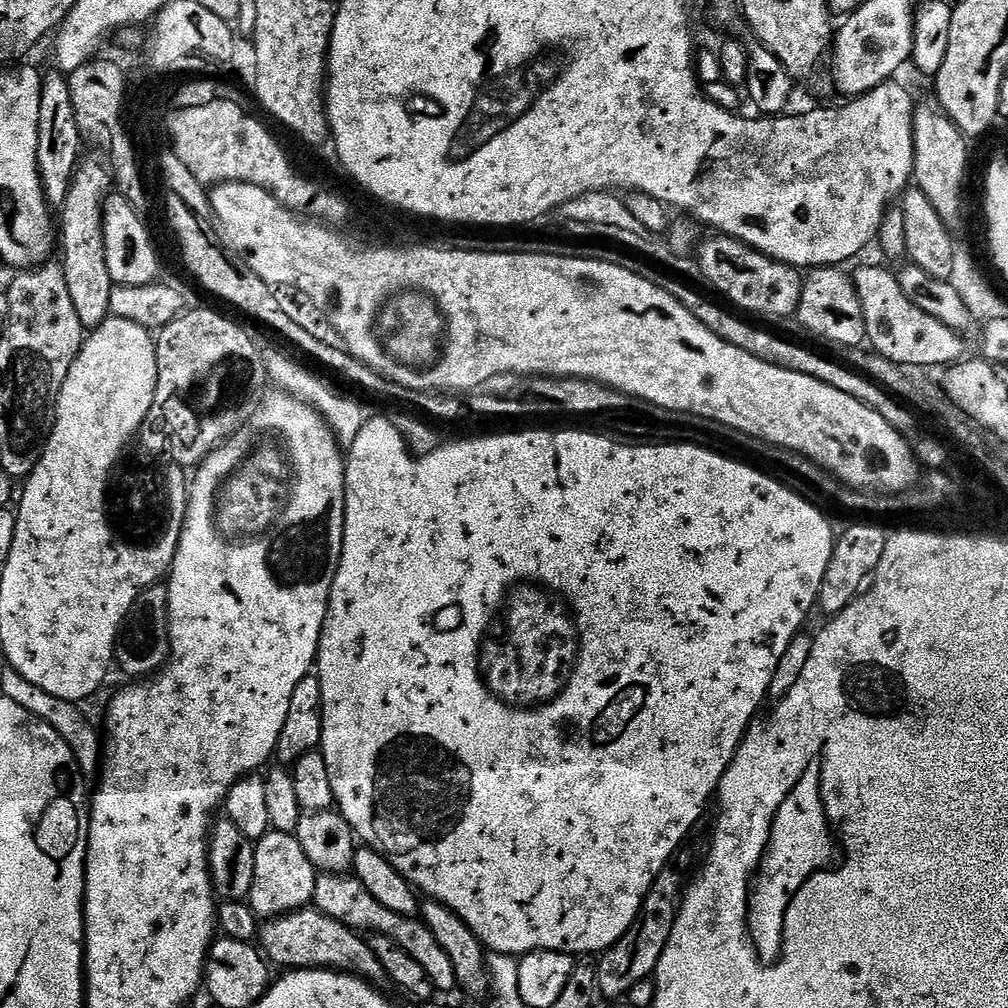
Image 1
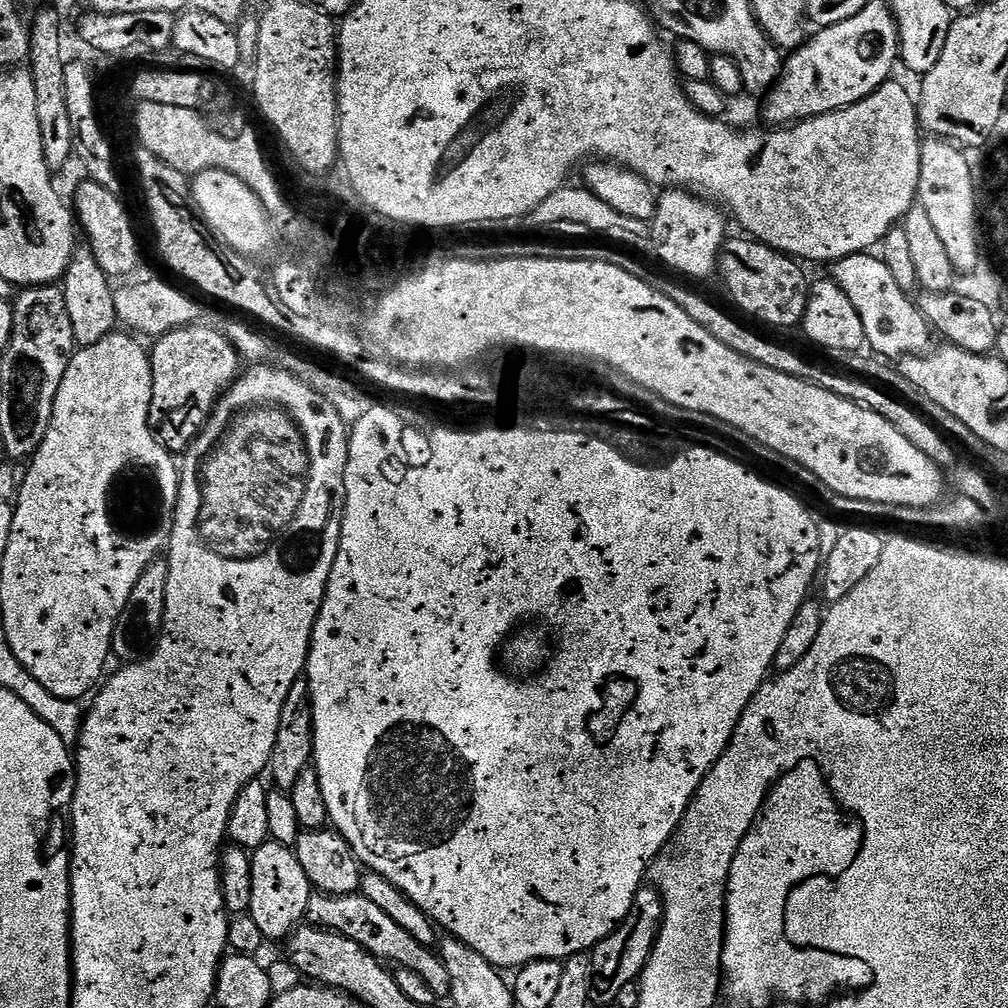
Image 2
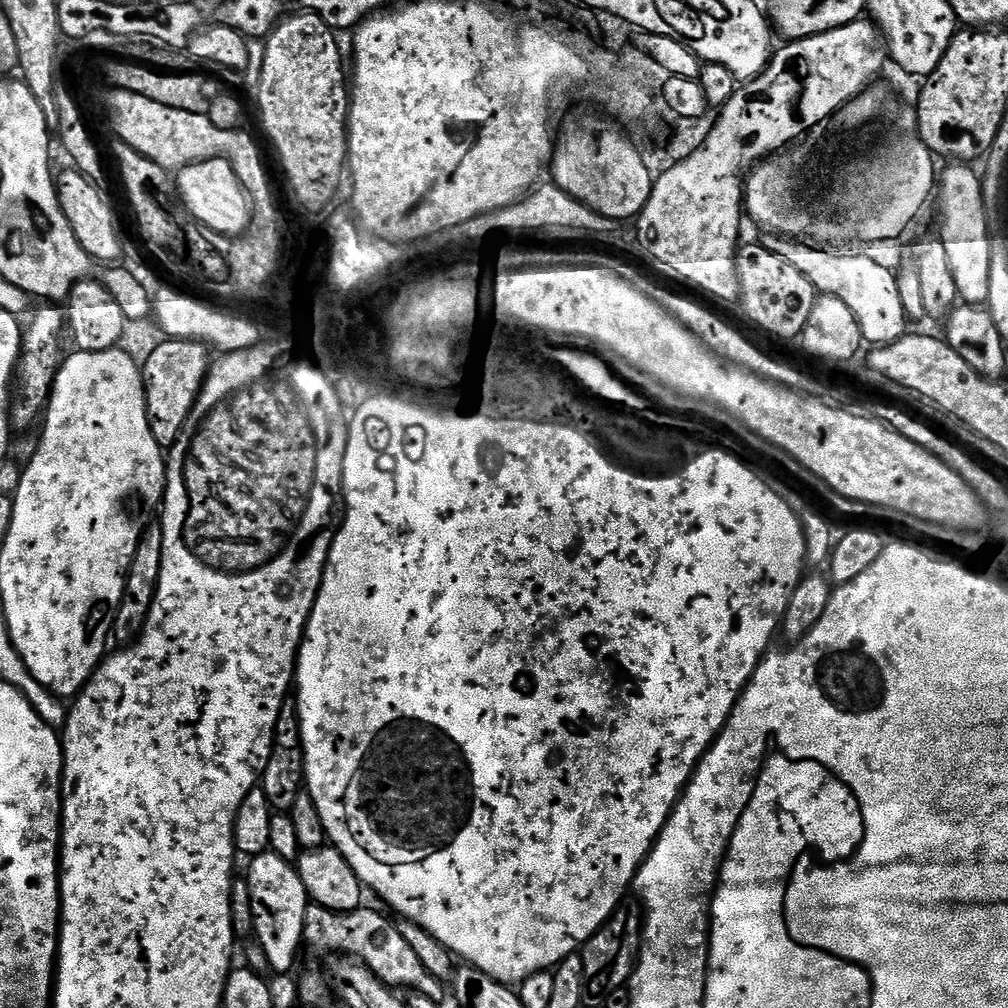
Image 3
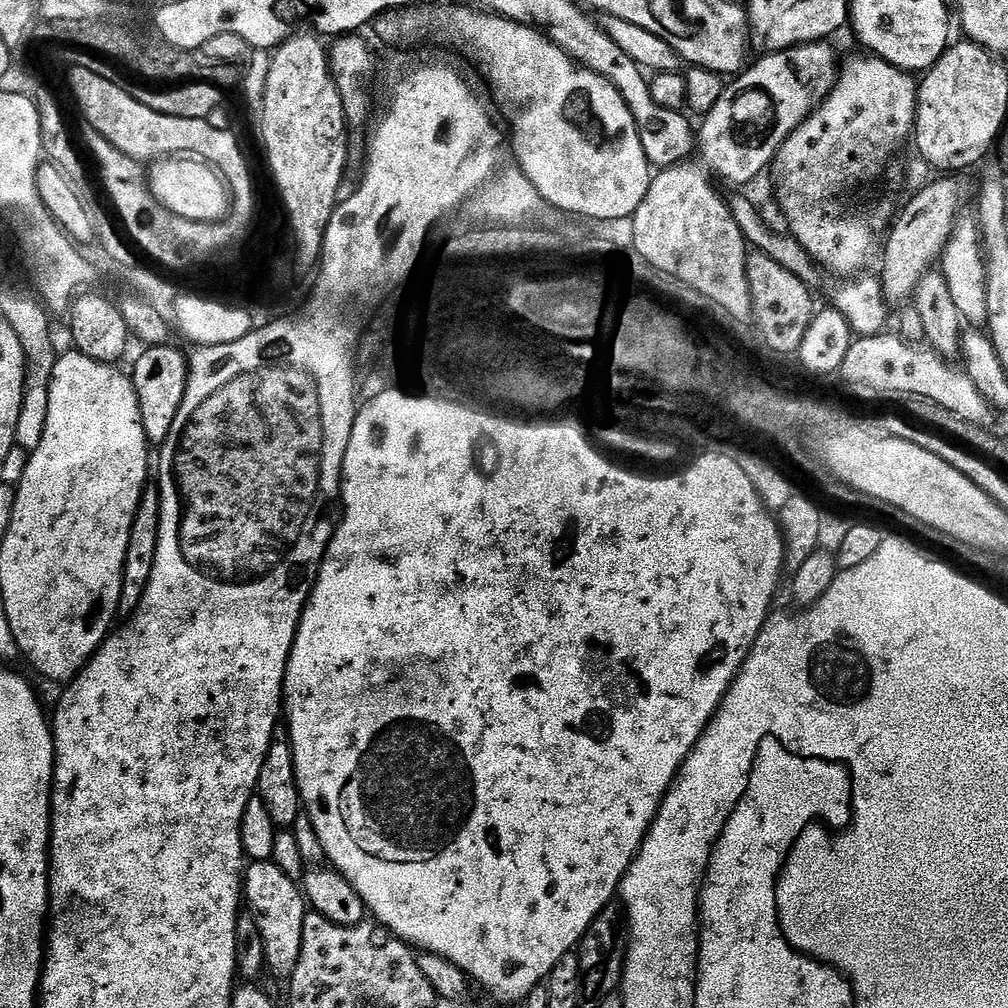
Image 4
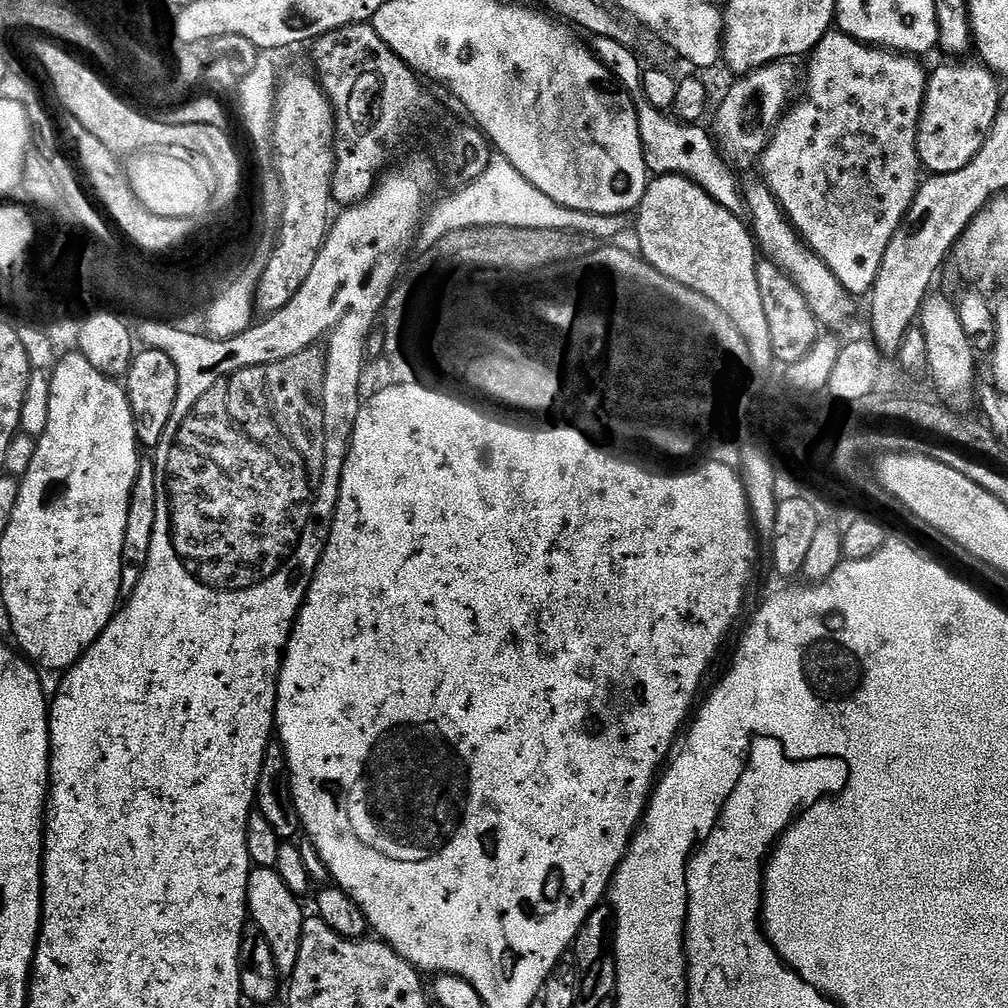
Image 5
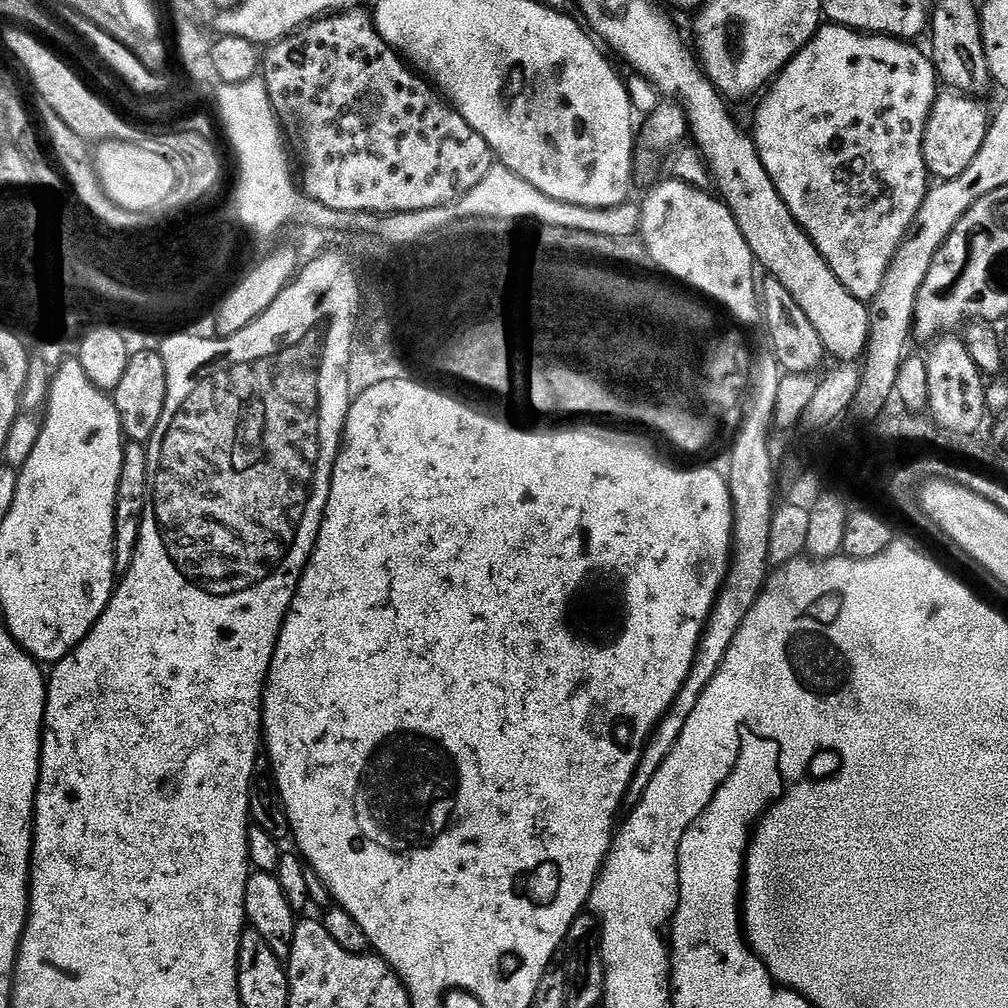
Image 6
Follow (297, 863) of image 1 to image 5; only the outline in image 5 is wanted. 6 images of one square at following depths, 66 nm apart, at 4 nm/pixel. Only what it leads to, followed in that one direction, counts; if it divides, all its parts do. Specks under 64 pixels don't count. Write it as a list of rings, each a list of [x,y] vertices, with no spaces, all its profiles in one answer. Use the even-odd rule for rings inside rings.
[[[253,867],[248,874],[248,915],[251,923],[260,929],[268,943],[272,961],[281,977],[291,977],[298,962],[298,946],[306,912],[300,909],[301,901],[282,882],[275,868]]]

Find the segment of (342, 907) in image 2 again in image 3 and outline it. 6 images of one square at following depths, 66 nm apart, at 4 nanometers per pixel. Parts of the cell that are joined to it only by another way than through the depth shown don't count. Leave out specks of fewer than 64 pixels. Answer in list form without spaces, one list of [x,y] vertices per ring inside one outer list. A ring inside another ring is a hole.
[[[309,903],[304,923],[304,944],[317,948],[320,952],[328,952],[327,954],[355,956],[393,990],[404,988],[403,990],[417,992],[437,1002],[443,1001],[444,992],[446,996],[445,985],[434,978],[426,966],[422,966],[422,961],[418,954],[414,954],[410,942],[402,938],[399,927],[368,906],[361,906],[353,912],[335,912],[320,904]]]

